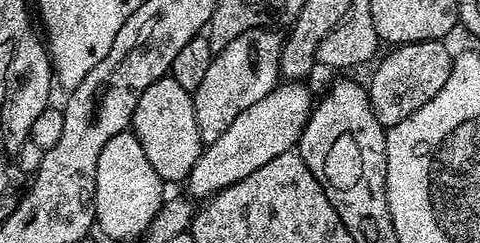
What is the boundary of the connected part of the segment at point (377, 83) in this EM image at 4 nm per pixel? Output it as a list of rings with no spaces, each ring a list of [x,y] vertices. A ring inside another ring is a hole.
[[[441,40],[397,44],[381,63],[378,61],[372,67],[373,75],[367,81],[367,89],[375,120],[379,120],[381,126],[388,128],[399,124],[399,120],[407,120],[411,112],[419,112],[419,108],[423,108],[431,96],[436,96],[443,84],[447,84],[455,54],[445,45]]]

